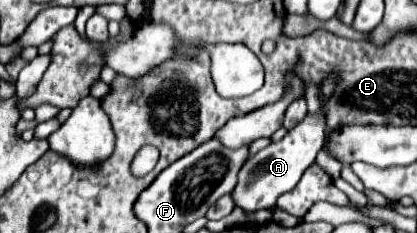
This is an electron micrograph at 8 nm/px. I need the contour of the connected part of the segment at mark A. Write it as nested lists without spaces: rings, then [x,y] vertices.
[[[321,109],[317,115],[307,115],[297,127],[287,131],[287,135],[281,141],[267,145],[241,167],[239,183],[233,189],[235,205],[245,211],[273,207],[279,195],[291,191],[299,183],[303,171],[309,165],[313,165],[323,145],[325,145],[325,111]]]

